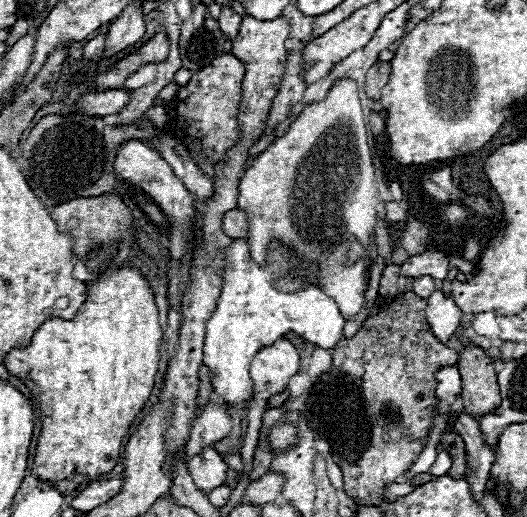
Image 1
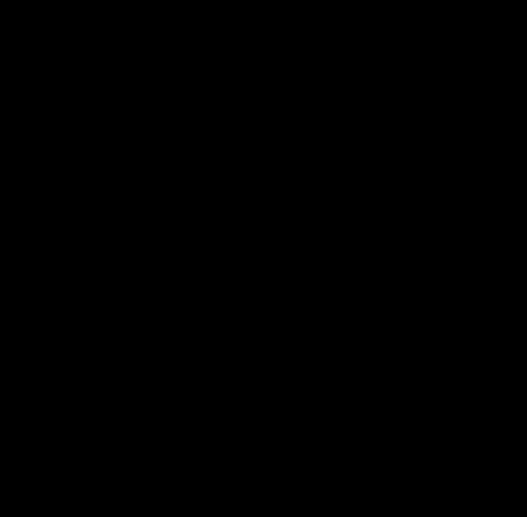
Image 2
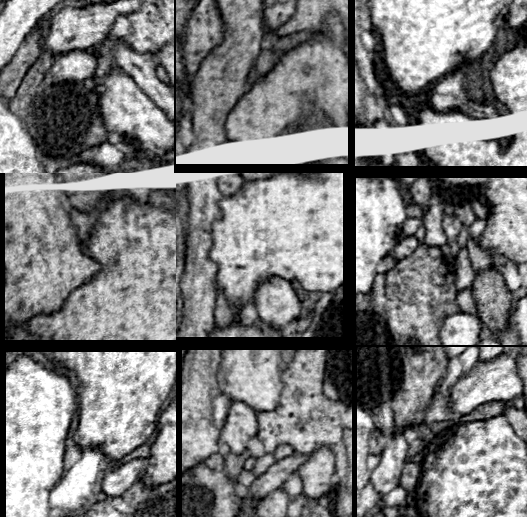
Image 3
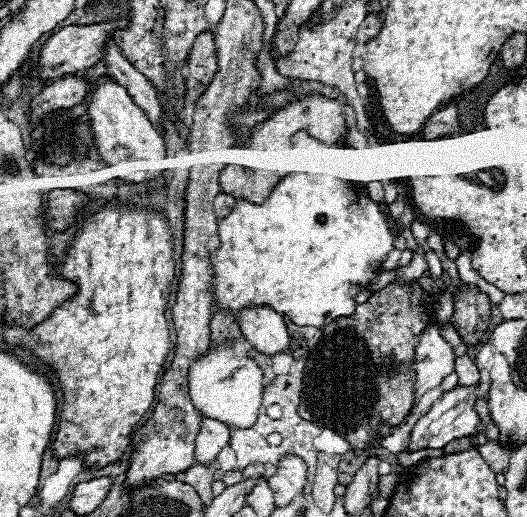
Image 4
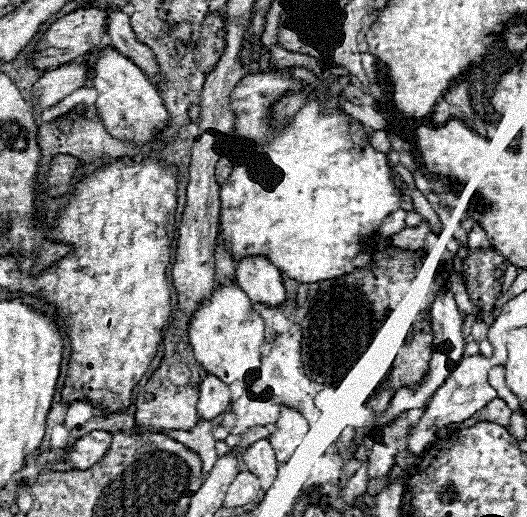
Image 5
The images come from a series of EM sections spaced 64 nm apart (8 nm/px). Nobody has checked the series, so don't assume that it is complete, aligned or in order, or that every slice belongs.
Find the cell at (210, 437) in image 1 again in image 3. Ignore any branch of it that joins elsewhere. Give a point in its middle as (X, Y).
(249, 372)

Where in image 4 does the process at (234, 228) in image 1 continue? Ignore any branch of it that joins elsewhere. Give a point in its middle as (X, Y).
(224, 204)

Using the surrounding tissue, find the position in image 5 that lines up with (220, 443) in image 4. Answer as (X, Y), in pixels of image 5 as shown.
(223, 406)

